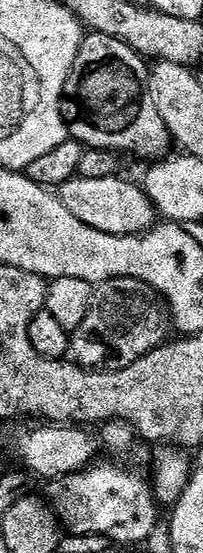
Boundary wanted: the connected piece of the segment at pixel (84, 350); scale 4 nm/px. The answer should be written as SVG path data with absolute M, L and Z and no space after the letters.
M119 277L101 281L92 290L90 311L70 333L70 357L82 369L115 371L130 367L142 355L161 344L160 328L166 325L166 309L159 293L142 279Z

